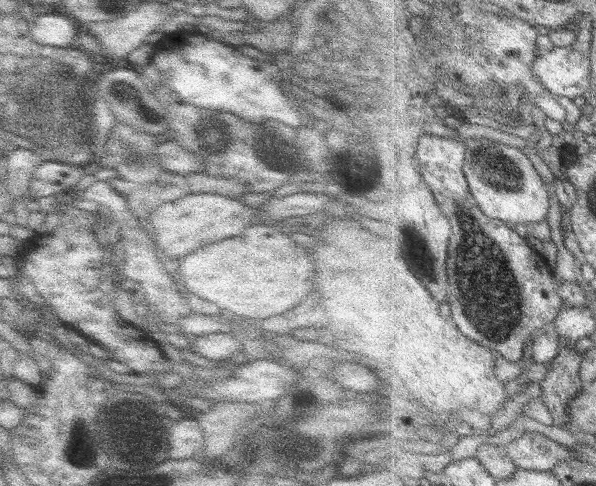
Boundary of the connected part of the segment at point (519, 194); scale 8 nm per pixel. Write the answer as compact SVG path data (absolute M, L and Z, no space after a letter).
M469 138L466 176L483 211L505 224L528 227L533 223L549 221L552 209L551 197L542 173L532 157L521 148L493 141L492 138Z

